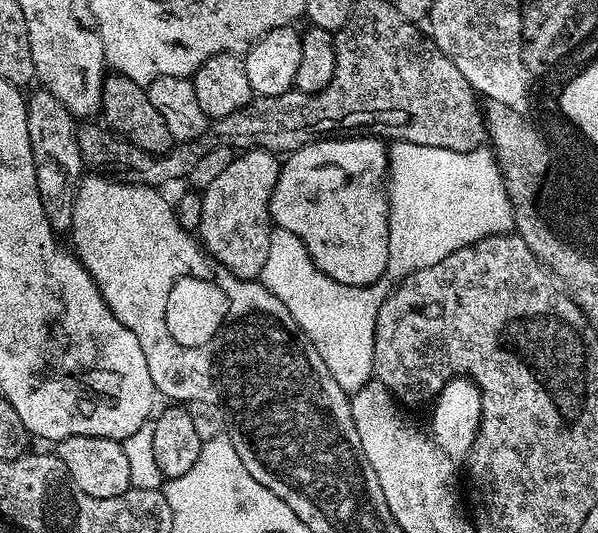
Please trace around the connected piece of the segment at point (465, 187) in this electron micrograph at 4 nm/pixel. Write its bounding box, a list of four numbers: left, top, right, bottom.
[259,141,514,393]

